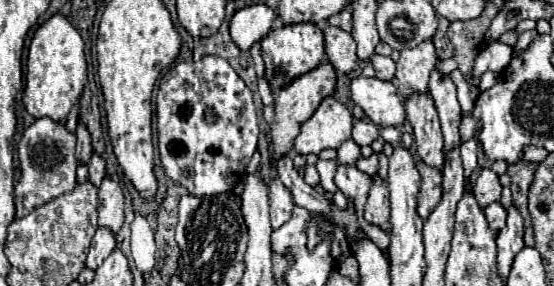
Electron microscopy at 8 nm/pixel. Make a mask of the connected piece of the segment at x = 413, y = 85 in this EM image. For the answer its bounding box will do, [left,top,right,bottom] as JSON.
[395,39,437,97]

